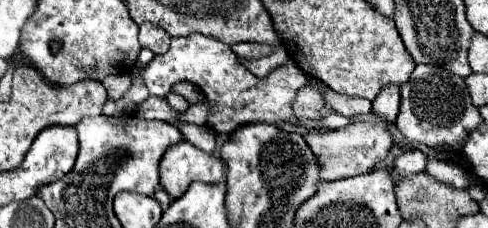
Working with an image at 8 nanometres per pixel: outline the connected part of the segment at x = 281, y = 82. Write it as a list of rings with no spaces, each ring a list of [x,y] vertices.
[[[201,33],[171,39],[169,51],[165,55],[155,55],[153,61],[141,71],[141,75],[151,95],[167,95],[173,85],[181,81],[189,81],[199,87],[217,111],[209,117],[209,125],[221,133],[231,133],[233,129],[237,129],[237,125],[243,123],[287,121],[289,117],[293,117],[291,101],[297,89],[301,89],[307,81],[303,77],[305,73],[291,61],[287,61],[261,81],[245,65],[239,63],[237,55],[227,43],[215,37],[205,37]]]

